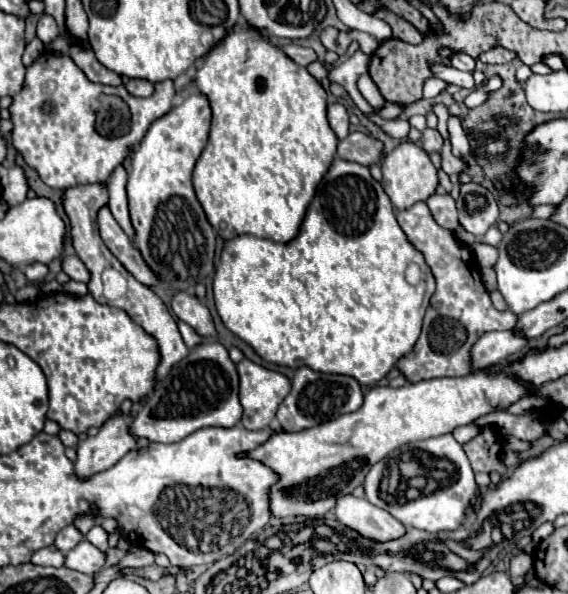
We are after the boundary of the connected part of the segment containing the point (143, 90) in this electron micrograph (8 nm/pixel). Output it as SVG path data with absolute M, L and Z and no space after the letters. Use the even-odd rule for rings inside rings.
M131 79L125 87L135 97L149 97L153 93L153 83L145 81L145 79Z

